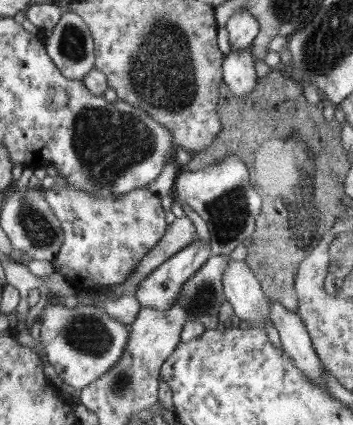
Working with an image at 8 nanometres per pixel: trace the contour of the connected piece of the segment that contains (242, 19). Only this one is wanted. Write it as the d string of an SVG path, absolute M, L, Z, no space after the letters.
M243 6L243 10L229 16L229 20L225 22L225 28L227 28L231 52L243 52L243 50L249 50L249 46L259 34L259 20Z

